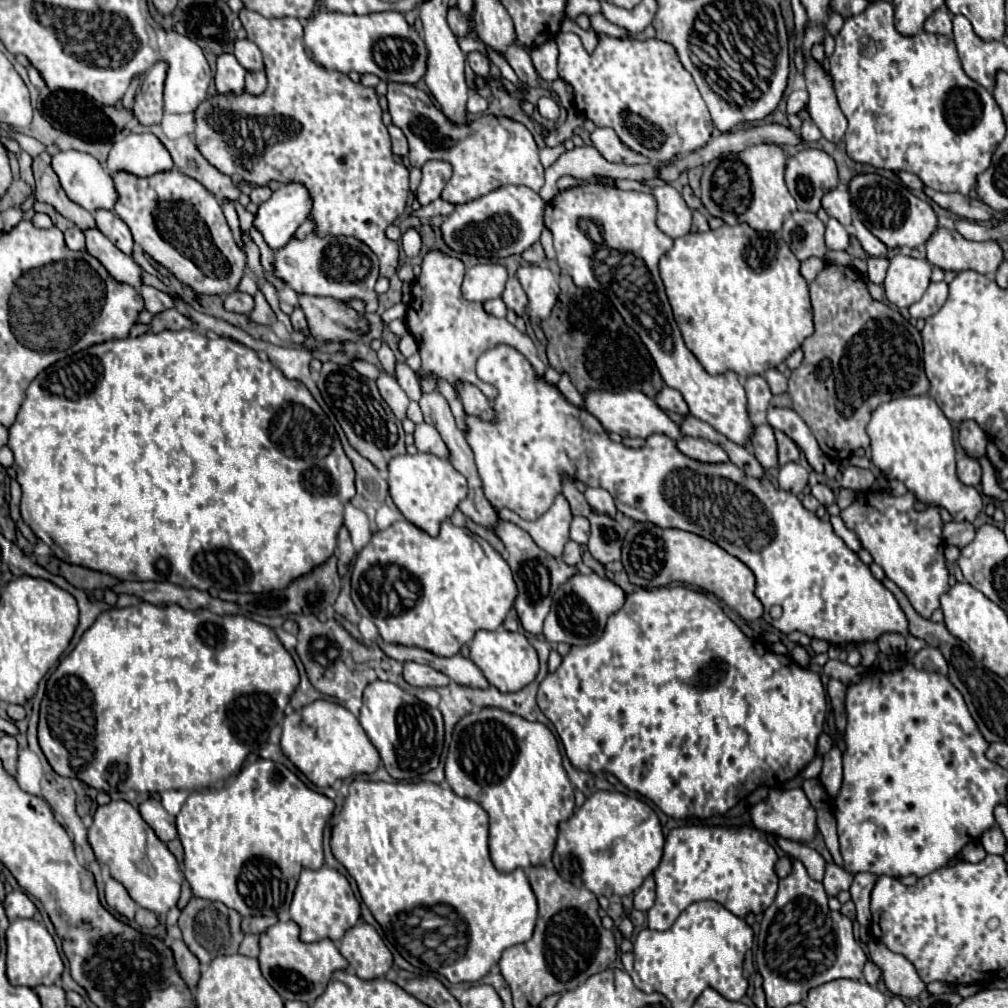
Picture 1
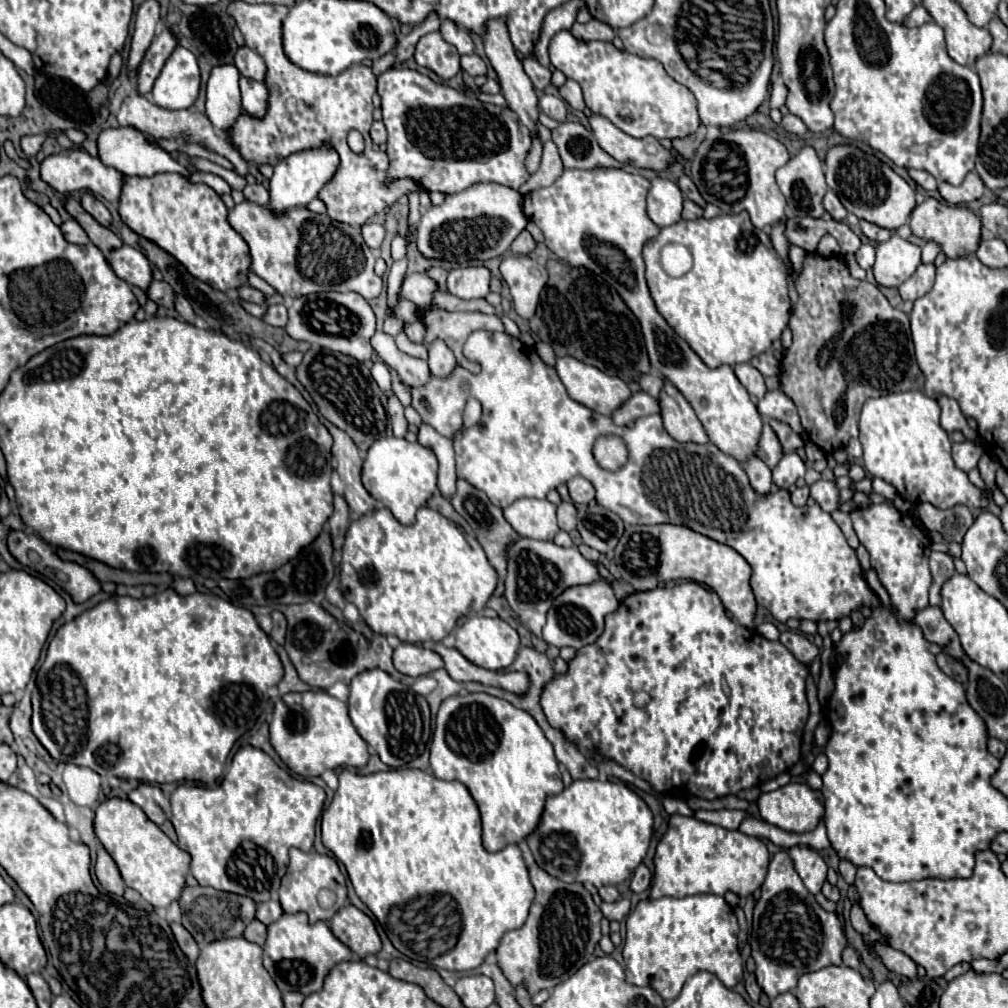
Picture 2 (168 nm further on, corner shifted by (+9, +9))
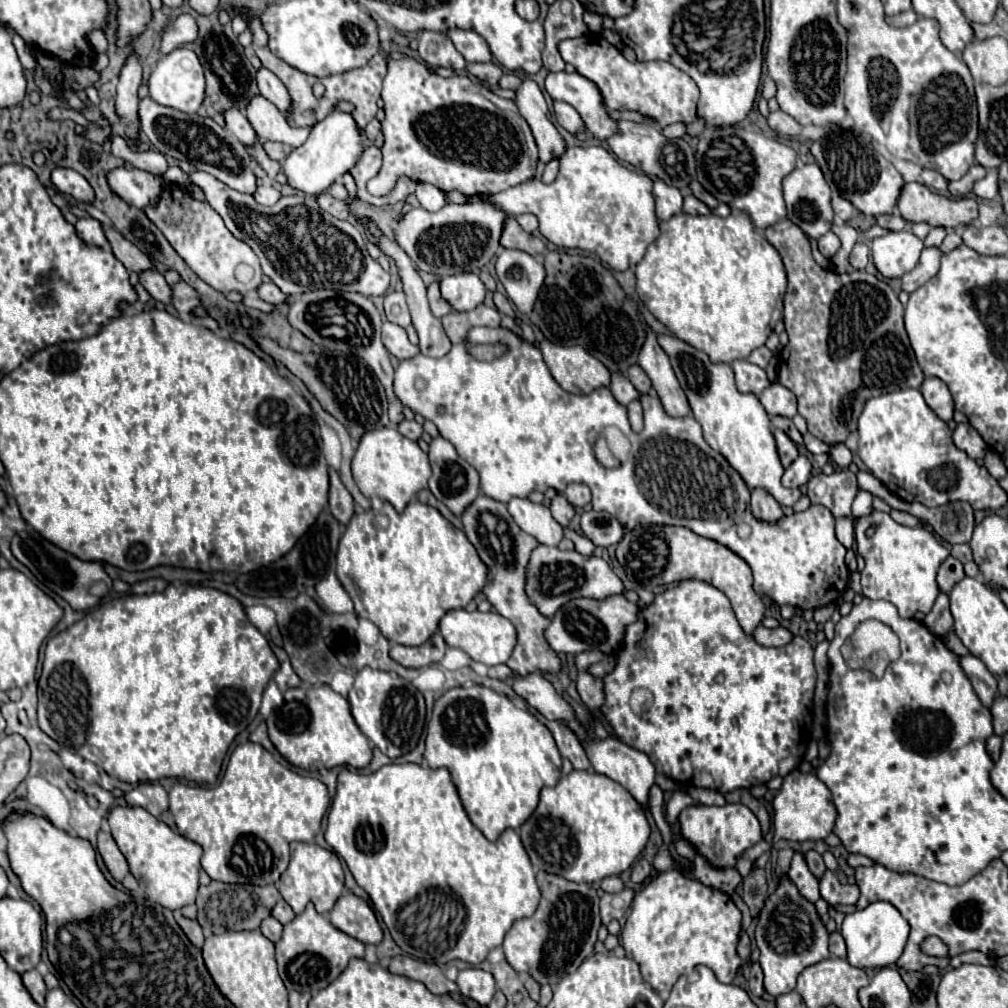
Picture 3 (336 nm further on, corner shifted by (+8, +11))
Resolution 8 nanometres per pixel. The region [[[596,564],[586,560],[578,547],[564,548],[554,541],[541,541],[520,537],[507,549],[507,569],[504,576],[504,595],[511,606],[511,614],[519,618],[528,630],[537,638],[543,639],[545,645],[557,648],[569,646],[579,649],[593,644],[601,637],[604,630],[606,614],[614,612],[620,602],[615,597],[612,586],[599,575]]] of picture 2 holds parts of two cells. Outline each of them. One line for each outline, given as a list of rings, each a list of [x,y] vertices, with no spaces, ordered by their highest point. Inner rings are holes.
[[[520,537],[507,549],[507,569],[504,576],[504,595],[511,606],[511,614],[519,618],[528,630],[537,638],[542,638],[546,614],[552,606],[552,600],[569,586],[588,585],[600,581],[596,564],[586,560],[578,547],[564,548],[554,541],[541,541],[533,538]]]
[[[605,579],[590,582],[588,585],[569,586],[552,600],[552,606],[546,614],[546,624],[542,629],[545,645],[552,644],[559,649],[565,646],[579,649],[593,644],[603,633],[606,614],[614,612],[619,604],[612,586]]]

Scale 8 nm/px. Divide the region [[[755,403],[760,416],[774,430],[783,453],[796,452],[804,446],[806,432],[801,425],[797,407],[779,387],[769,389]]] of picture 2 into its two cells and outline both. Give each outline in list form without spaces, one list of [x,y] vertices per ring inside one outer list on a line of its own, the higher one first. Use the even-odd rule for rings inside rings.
[[[775,387],[775,390],[769,389],[765,396],[755,403],[763,420],[775,419],[784,422],[798,436],[805,438],[806,432],[801,425],[797,407],[779,387]]]
[[[768,419],[767,421],[771,429],[774,430],[782,446],[783,453],[796,452],[798,448],[804,446],[805,438],[798,436],[788,424],[775,419]]]

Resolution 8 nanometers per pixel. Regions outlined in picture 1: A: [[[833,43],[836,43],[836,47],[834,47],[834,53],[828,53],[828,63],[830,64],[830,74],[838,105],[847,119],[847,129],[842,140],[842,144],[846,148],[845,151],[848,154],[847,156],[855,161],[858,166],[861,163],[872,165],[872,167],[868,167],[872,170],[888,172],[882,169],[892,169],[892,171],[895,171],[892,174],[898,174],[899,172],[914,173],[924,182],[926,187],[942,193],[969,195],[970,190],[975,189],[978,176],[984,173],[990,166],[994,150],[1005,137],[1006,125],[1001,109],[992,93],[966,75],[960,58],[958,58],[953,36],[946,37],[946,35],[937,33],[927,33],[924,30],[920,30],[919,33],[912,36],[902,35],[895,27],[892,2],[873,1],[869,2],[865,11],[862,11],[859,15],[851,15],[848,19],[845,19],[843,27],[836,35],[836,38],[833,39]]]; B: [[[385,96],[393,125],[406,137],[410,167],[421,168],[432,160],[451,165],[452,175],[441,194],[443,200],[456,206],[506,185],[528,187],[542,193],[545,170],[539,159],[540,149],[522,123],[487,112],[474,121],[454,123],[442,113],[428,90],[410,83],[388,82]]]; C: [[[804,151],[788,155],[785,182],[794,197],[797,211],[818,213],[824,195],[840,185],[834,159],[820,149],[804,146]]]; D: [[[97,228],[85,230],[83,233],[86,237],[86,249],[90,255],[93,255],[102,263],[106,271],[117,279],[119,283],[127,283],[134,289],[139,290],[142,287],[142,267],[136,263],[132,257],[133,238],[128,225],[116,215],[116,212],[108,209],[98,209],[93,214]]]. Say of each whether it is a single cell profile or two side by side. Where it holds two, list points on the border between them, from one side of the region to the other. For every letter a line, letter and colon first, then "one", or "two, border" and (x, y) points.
A: one
B: one
C: one
D: two, border (97, 229), (122, 251), (131, 255)

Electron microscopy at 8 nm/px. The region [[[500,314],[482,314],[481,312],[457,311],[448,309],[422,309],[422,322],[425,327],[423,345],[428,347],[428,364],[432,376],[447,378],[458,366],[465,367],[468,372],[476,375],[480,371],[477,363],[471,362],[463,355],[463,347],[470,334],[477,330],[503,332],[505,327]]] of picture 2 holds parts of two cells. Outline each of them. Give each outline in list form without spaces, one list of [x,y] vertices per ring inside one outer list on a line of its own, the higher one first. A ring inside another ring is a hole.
[[[422,309],[422,322],[425,327],[423,345],[429,347],[434,339],[441,339],[449,350],[453,351],[458,366],[465,367],[476,375],[480,371],[477,363],[471,362],[463,355],[463,347],[470,334],[477,330],[503,332],[505,327],[500,314],[482,314],[481,312],[457,311],[448,309]]]
[[[434,339],[428,347],[428,364],[432,376],[436,378],[447,378],[458,368],[457,359],[453,351],[441,341]]]

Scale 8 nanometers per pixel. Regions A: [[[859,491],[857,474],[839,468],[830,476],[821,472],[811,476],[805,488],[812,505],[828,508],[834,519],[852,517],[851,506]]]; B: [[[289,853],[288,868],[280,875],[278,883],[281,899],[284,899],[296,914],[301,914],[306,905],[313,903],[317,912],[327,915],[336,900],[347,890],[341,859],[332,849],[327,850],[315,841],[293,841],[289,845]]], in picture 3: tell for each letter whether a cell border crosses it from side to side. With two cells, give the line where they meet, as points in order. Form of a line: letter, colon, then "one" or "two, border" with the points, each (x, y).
A: one
B: one

